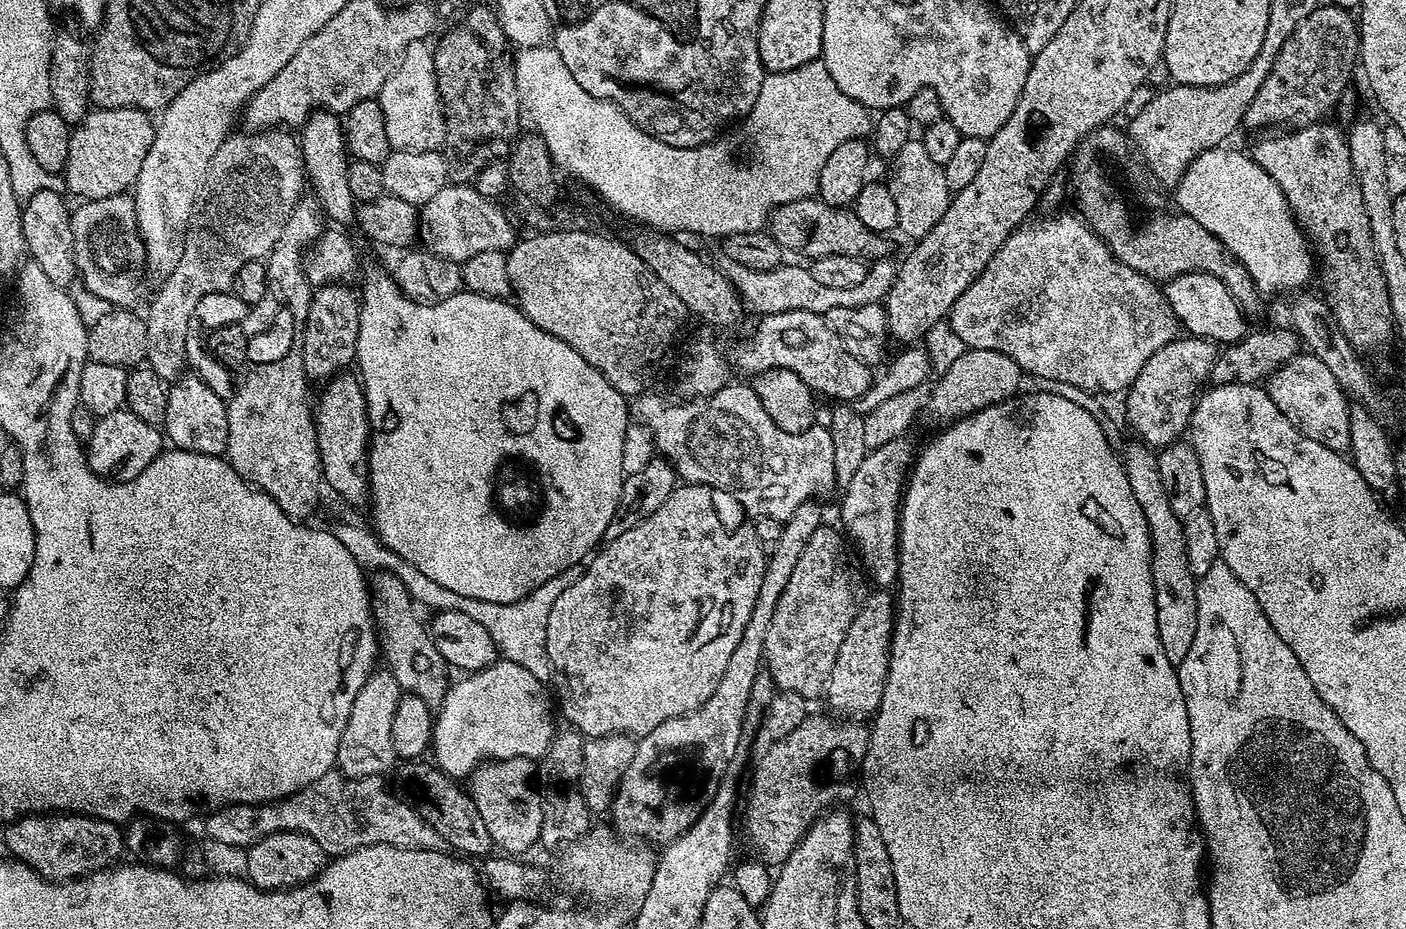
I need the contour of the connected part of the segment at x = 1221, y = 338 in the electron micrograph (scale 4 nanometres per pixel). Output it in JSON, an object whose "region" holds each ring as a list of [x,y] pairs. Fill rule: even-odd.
{"region":[[[1182,272],[1167,281],[1163,289],[1164,297],[1170,302],[1177,321],[1187,335],[1203,336],[1220,346],[1238,343],[1246,335],[1246,314],[1218,277],[1205,272]]]}

